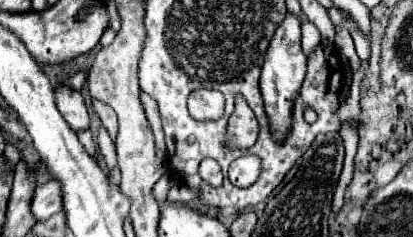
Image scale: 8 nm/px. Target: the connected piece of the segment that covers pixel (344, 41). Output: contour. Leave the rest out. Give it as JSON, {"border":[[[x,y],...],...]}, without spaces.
{"border":[[[346,28],[336,31],[334,45],[349,61],[352,73],[359,71],[361,60],[356,53],[353,39]]]}

